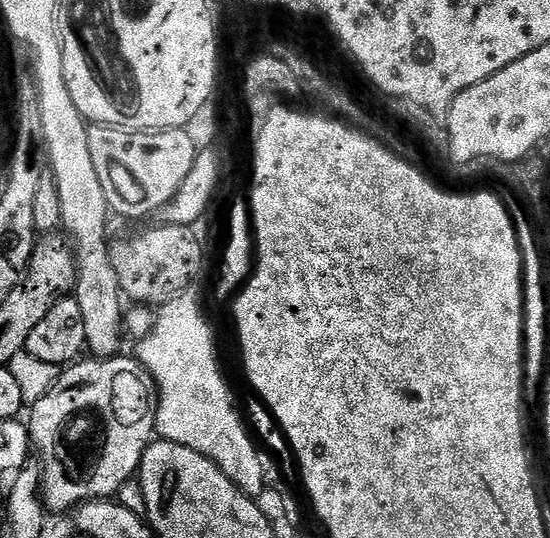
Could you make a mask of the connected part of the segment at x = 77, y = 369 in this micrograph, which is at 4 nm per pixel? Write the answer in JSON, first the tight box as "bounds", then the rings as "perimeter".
{"bounds":[27,357,155,512],"perimeter":[[[90,357],[88,359],[89,362],[78,360],[72,363],[68,368],[62,369],[61,376],[51,388],[51,392],[47,392],[47,396],[43,396],[43,400],[39,400],[28,411],[29,418],[27,414],[27,425],[29,428],[29,441],[34,451],[41,450],[41,462],[39,461],[39,469],[41,471],[41,500],[45,503],[46,511],[66,510],[66,512],[69,512],[80,506],[83,502],[112,499],[119,494],[120,489],[123,488],[123,484],[132,479],[140,471],[145,450],[155,438],[155,394],[151,389],[151,382],[147,377],[145,367],[137,361],[136,357],[121,357]]]}

